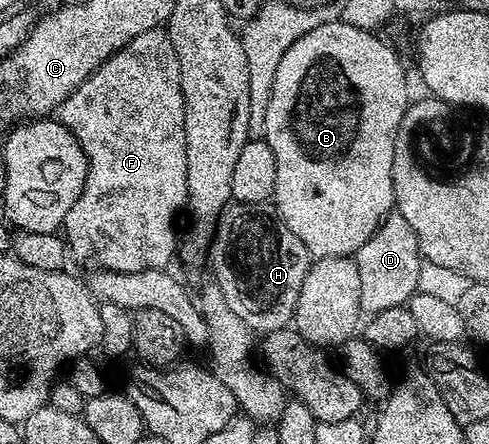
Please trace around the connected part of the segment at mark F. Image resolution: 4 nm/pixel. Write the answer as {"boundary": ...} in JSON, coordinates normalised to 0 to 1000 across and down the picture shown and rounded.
{"boundary":[[[337,65],[303,70],[284,83],[276,83],[254,106],[235,117],[204,155],[190,162],[170,191],[162,191],[129,227],[121,243],[121,275],[155,309],[170,345],[178,354],[182,387],[178,408],[145,471],[137,480],[129,505],[129,536],[137,550],[143,577],[168,583],[174,592],[192,592],[192,604],[211,610],[241,610],[243,615],[284,615],[286,610],[327,610],[344,604],[346,590],[358,583],[358,568],[366,556],[366,529],[354,523],[354,500],[362,493],[362,473],[380,464],[384,444],[382,421],[382,322],[376,315],[378,230],[374,227],[374,200],[370,198],[370,167],[366,164],[366,137],[358,128],[358,110],[346,90],[346,72]]]}

